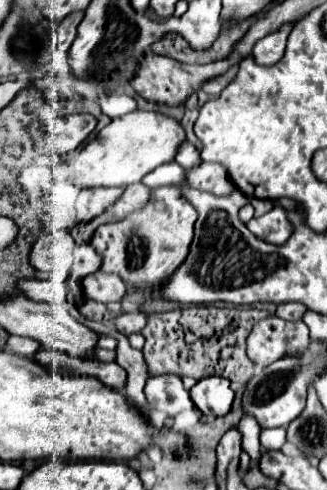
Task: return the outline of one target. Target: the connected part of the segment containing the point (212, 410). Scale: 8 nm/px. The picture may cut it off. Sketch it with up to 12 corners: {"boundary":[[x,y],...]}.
{"boundary":[[205,377],[191,389],[205,415],[229,413],[235,393],[223,377]]}

